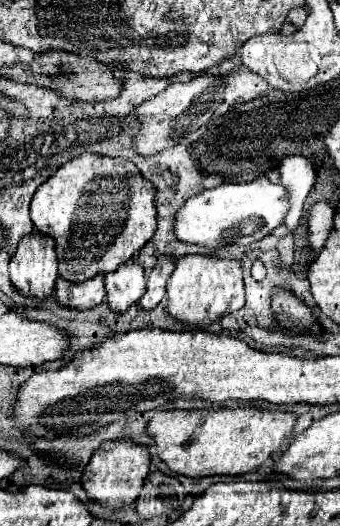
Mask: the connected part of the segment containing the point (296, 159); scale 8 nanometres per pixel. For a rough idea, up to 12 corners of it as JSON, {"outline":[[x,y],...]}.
{"outline":[[287,156],[279,164],[281,184],[289,188],[291,208],[285,224],[295,230],[303,202],[315,184],[305,156]]}

